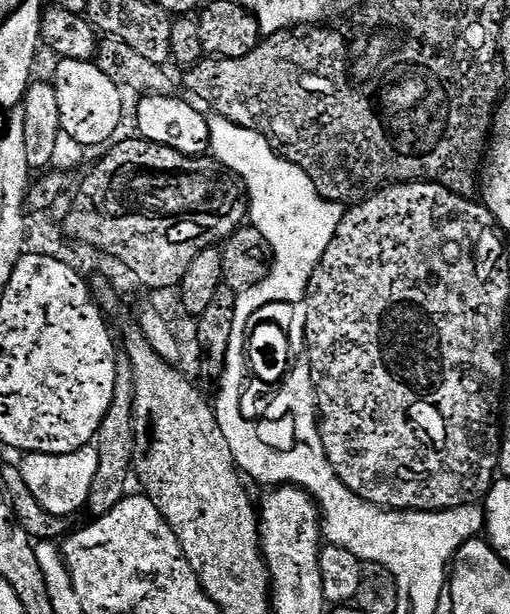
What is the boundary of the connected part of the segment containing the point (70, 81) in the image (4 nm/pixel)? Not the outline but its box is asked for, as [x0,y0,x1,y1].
[53,59,124,149]

